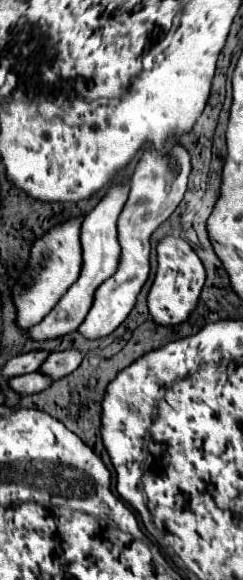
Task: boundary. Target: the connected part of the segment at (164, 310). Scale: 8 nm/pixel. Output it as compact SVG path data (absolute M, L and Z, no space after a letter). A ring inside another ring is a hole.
M165 237L157 245L157 273L155 281L149 289L147 303L151 317L161 325L177 325L189 317L189 313L195 309L203 281L205 281L205 269L191 249L191 245L179 237Z

